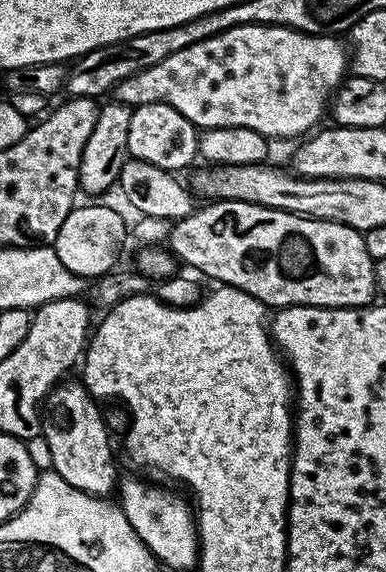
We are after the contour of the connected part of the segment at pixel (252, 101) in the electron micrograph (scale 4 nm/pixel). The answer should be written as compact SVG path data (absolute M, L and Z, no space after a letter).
M241 24L196 42L184 50L176 50L176 54L168 54L164 62L156 62L156 66L150 66L148 70L120 82L116 96L121 103L131 106L172 106L180 110L180 114L184 114L184 118L188 118L188 122L192 122L199 130L247 128L267 138L302 138L315 127L313 124L322 115L327 115L334 91L347 75L348 48L343 41L342 45L338 40L341 39L337 35L313 36L280 24Z

